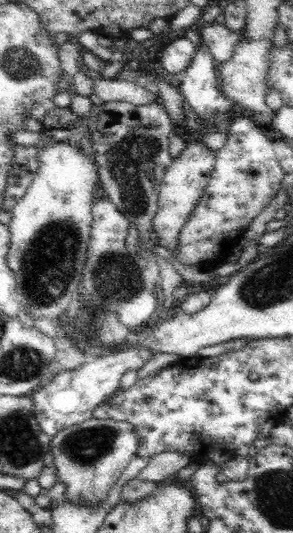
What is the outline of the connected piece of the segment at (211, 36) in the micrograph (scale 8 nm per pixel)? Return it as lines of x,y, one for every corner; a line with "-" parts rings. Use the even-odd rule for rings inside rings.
218,20
199,29
199,35
201,43
209,47
218,65
223,65
233,56
233,48
239,44
243,31
233,31

